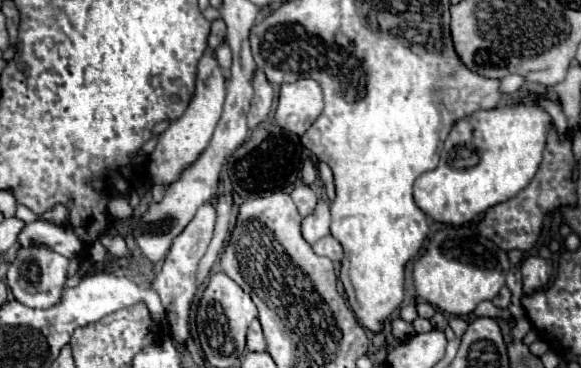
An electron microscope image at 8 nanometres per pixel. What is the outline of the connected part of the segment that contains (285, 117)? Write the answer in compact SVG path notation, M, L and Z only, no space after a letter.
M297 79L295 83L281 85L279 103L277 103L277 109L275 109L275 121L281 129L291 131L295 135L303 135L309 129L309 125L313 125L313 121L319 117L321 109L323 109L323 91L321 91L319 81Z

